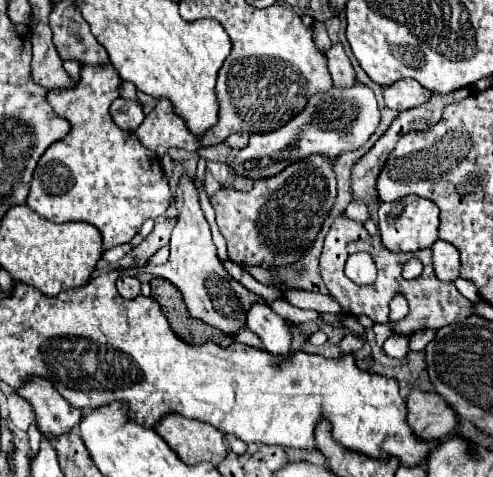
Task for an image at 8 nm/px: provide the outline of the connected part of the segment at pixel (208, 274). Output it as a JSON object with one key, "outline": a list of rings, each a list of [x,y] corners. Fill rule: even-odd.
{"outline":[[[182,177],[180,187],[174,195],[174,203],[178,209],[178,223],[176,223],[176,227],[172,231],[172,239],[170,239],[170,257],[162,265],[146,265],[144,271],[166,279],[176,289],[180,289],[182,299],[188,307],[188,313],[194,319],[200,319],[200,321],[220,329],[222,333],[238,335],[246,327],[248,309],[254,303],[266,303],[266,305],[270,305],[270,303],[264,301],[260,295],[254,295],[252,291],[242,287],[236,279],[232,279],[228,275],[228,271],[220,263],[220,259],[216,255],[216,247],[212,243],[210,225],[200,209],[198,193],[190,179]]]}

